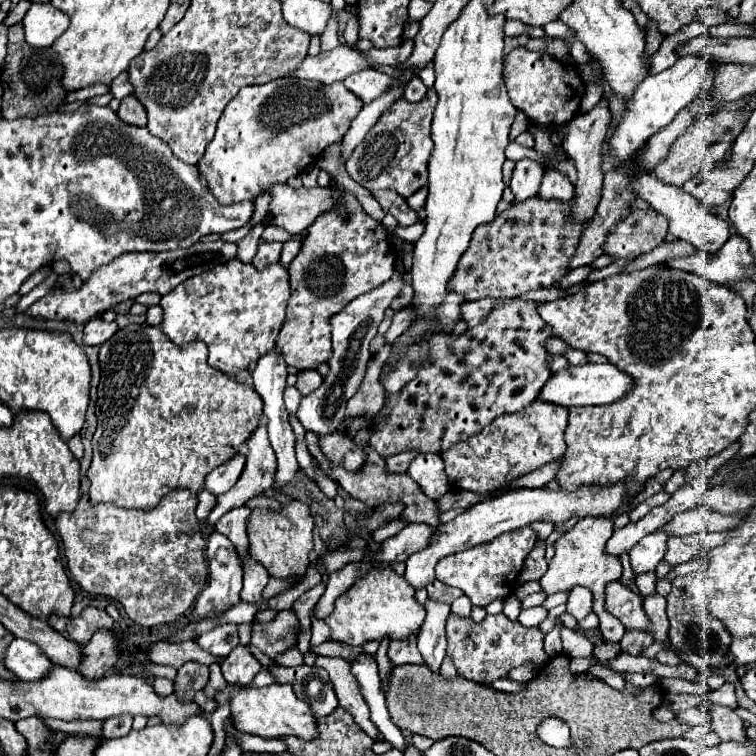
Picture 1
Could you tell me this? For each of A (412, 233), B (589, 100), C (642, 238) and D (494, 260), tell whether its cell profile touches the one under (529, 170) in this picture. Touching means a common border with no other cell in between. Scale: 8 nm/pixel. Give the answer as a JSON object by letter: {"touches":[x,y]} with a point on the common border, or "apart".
{"A":"apart","B":"apart","C":"apart","D":{"touches":[526,198]}}

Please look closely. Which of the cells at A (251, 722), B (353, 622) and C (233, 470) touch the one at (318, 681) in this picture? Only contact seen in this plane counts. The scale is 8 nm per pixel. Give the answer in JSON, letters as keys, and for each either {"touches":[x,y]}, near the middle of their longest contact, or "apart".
{"A":{"touches":[298,697]},"B":"apart","C":"apart"}

